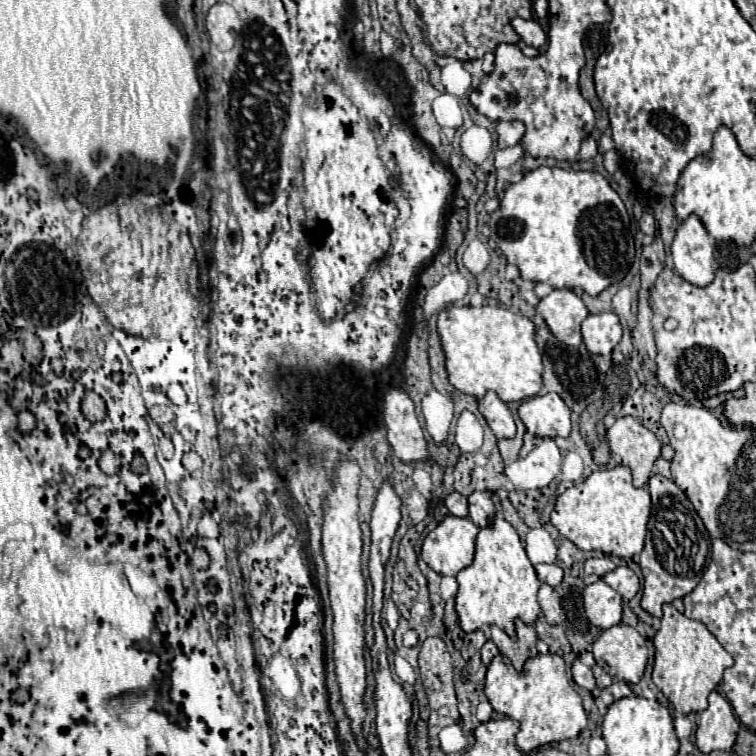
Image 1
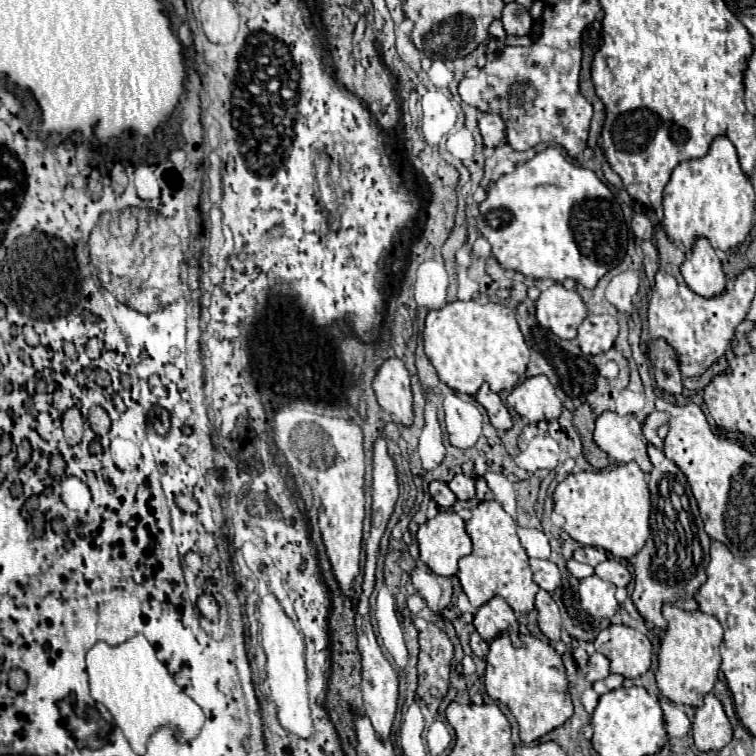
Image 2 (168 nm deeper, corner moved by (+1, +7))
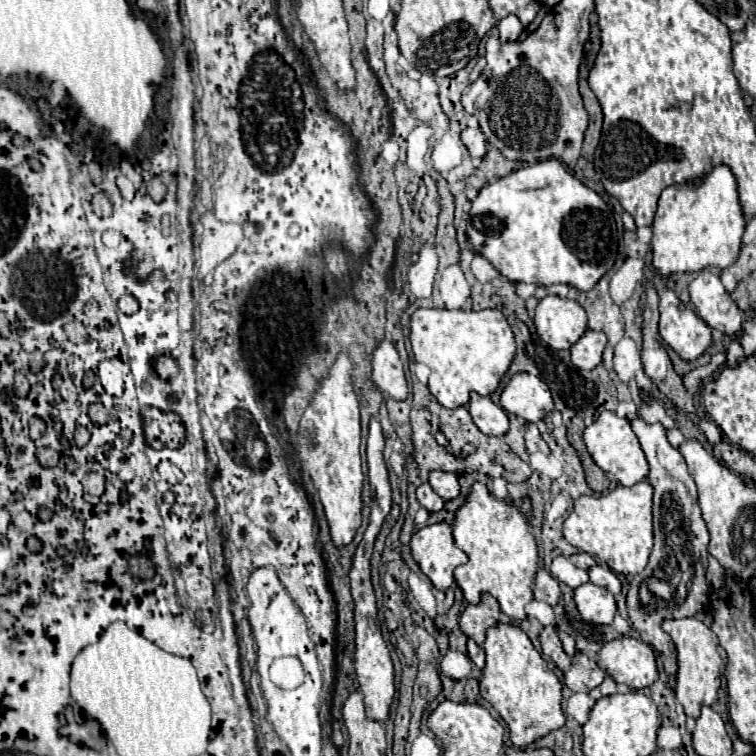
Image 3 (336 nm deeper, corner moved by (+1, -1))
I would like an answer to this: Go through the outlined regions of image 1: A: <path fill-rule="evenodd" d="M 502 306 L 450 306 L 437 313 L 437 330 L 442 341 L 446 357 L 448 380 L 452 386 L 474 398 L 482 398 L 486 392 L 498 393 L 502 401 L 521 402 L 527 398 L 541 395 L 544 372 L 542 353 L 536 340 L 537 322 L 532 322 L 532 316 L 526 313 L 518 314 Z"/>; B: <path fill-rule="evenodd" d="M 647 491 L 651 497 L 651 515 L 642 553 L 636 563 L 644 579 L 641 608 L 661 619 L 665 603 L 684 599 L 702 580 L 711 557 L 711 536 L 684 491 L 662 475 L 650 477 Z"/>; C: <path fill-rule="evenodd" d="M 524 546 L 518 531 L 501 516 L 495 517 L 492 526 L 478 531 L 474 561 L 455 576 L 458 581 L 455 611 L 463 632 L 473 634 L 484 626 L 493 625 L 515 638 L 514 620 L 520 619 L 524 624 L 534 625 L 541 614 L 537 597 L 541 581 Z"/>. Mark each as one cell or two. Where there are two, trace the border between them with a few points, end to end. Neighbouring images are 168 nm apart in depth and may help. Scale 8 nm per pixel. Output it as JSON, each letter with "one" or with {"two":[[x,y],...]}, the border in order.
{"A":"one","B":"one","C":"one"}

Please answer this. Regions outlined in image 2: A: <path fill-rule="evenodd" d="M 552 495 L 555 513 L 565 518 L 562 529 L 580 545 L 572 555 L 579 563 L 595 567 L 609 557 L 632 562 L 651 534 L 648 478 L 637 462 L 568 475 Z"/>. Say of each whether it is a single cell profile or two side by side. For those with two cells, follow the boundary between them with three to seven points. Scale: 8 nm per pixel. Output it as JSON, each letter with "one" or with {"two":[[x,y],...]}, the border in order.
{"A":{"two":[[580,546],[597,546],[609,556]]}}

